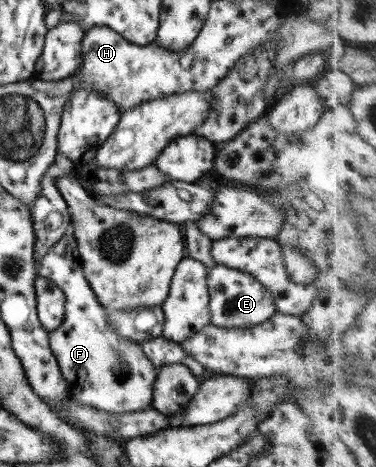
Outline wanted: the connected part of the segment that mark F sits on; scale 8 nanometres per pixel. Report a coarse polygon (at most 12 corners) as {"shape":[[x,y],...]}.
{"shape":[[71,232],[37,275],[65,296],[49,347],[69,396],[150,409],[157,367],[108,324]]}

